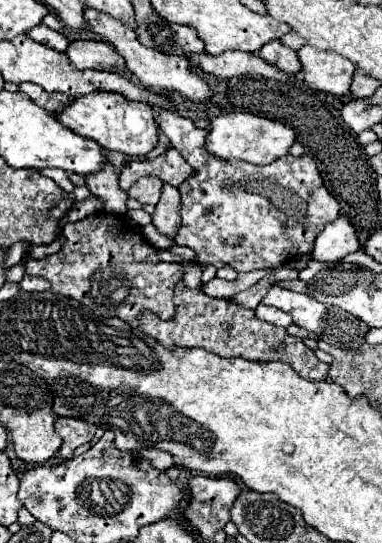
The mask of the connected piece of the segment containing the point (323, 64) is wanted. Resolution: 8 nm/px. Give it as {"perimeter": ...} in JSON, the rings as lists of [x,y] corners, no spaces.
{"perimeter":[[[304,45],[296,51],[302,61],[302,79],[312,89],[346,95],[350,93],[350,83],[358,67],[340,53],[334,51],[318,51],[310,45]]]}

